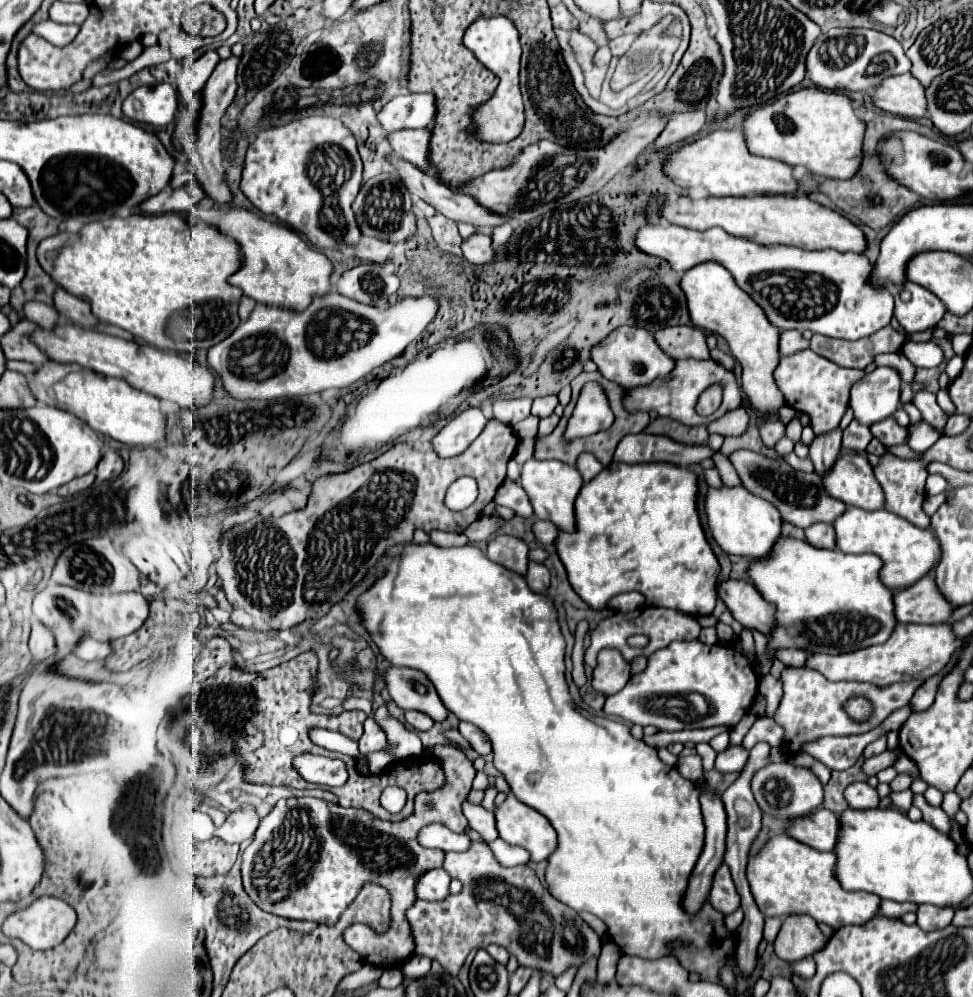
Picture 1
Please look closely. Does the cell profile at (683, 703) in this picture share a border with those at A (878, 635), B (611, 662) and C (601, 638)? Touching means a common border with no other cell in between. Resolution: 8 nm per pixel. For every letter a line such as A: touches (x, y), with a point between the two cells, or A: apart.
A: touches (756, 673)
B: touches (621, 689)
C: touches (672, 642)

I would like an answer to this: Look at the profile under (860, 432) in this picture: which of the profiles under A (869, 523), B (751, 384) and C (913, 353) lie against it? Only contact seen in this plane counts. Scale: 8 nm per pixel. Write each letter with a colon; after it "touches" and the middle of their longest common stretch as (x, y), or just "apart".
A: apart
B: apart
C: apart

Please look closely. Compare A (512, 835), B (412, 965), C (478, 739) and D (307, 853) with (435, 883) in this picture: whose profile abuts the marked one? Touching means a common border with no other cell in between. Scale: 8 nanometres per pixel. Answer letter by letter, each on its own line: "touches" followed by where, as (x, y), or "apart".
A: apart
B: apart
C: apart
D: touches (419, 876)

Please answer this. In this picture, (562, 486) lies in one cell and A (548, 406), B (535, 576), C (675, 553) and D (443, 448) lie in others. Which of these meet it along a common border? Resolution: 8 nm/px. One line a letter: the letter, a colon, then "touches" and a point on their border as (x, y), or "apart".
A: apart
B: apart
C: touches (573, 512)
D: apart

